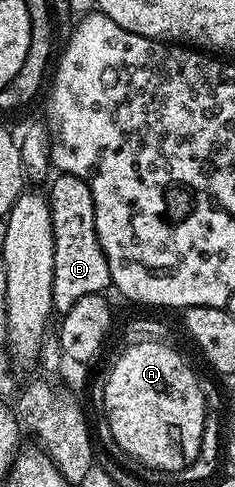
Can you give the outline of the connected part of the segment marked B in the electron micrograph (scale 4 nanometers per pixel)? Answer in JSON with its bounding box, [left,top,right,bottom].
[48,173,111,315]

